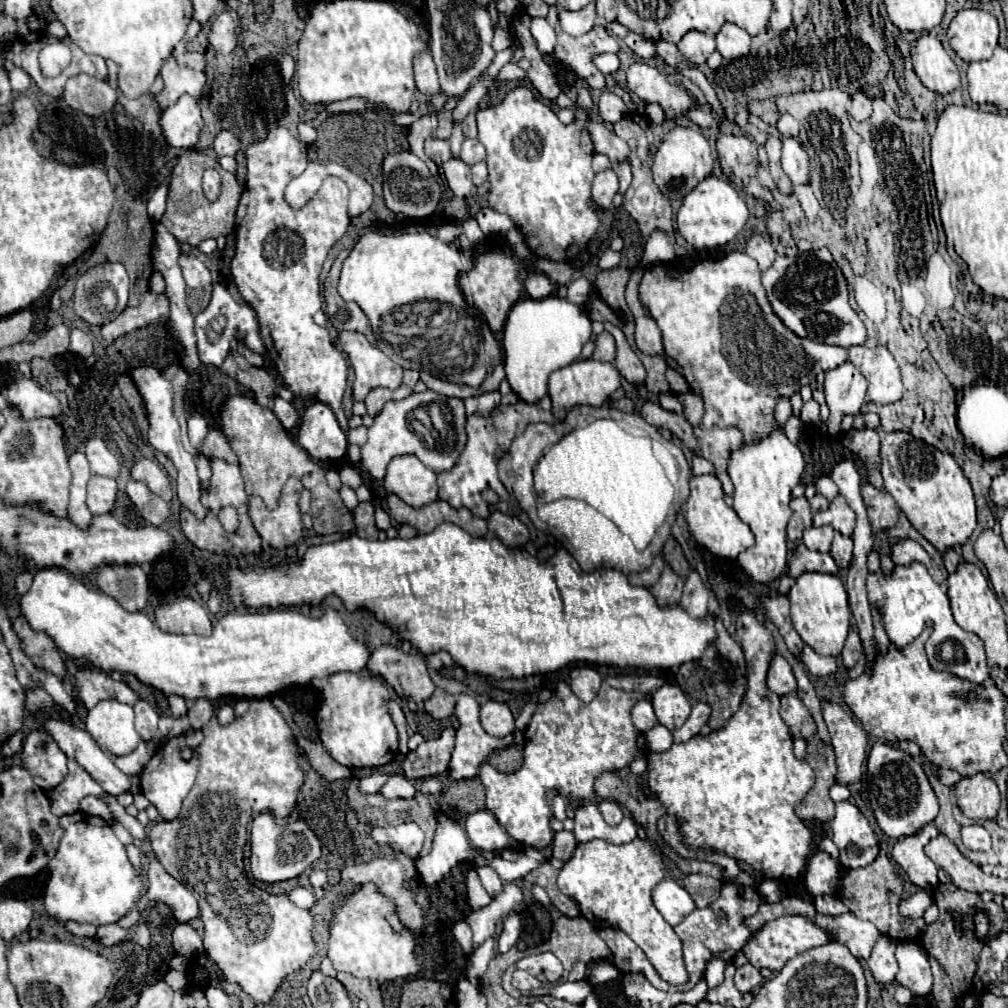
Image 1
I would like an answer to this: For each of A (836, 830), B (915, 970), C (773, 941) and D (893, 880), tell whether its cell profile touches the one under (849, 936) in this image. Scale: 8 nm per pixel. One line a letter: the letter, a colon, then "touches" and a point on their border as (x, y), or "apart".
A: apart
B: apart
C: touches (825, 929)
D: touches (867, 920)

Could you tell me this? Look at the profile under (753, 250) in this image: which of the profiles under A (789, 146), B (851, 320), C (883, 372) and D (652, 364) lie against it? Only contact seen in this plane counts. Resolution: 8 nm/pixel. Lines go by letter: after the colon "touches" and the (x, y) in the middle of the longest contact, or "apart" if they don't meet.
A: apart
B: touches (771, 265)
C: apart
D: apart

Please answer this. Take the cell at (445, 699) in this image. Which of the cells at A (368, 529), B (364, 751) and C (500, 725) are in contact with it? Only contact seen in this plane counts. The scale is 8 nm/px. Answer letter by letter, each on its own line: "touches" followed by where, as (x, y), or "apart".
A: apart
B: apart
C: apart

